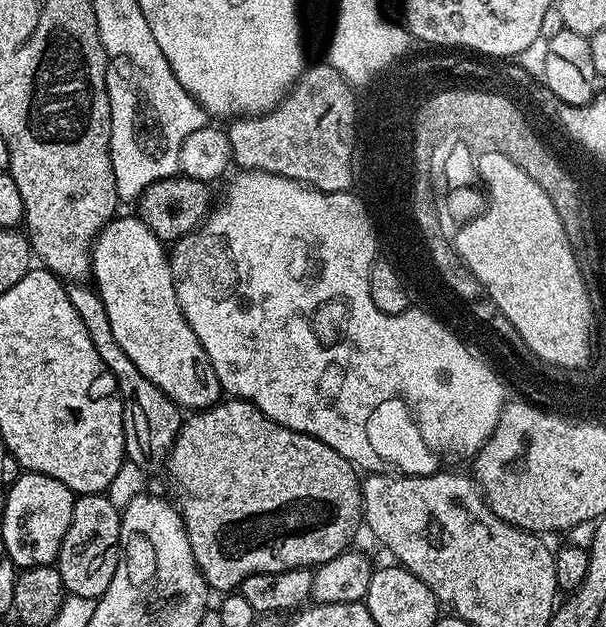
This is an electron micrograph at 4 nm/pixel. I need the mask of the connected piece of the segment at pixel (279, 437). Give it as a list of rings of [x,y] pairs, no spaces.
[[[228,397],[215,403],[213,407],[207,407],[204,411],[189,414],[181,422],[180,431],[176,434],[172,451],[168,454],[166,471],[172,474],[173,481],[184,490],[184,500],[178,503],[178,507],[184,516],[184,528],[186,537],[190,541],[190,553],[194,553],[194,561],[213,592],[235,592],[240,582],[254,573],[278,573],[299,567],[309,569],[321,567],[323,563],[328,563],[334,557],[349,550],[353,546],[352,538],[355,537],[356,530],[362,527],[364,492],[361,476],[356,476],[359,474],[357,468],[352,466],[352,462],[334,449],[330,449],[330,445],[322,445],[322,441],[306,433],[298,433],[294,429],[286,429],[270,421],[253,403],[248,403],[245,399]]]

